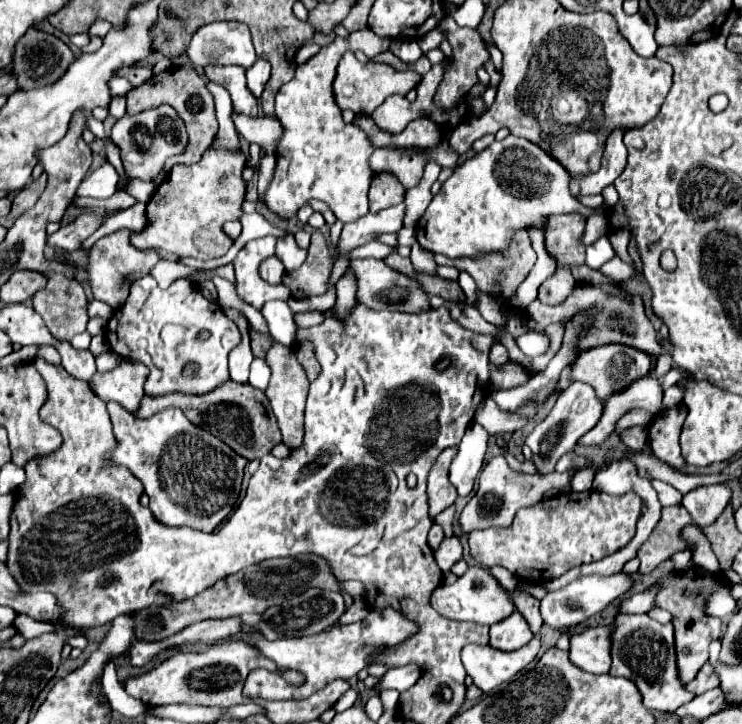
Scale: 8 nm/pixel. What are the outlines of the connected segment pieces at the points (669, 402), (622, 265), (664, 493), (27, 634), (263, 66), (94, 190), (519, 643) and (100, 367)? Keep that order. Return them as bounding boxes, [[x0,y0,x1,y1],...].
[[662,385,684,408],[597,255,633,283],[653,479,683,507],[15,615,57,639],[247,59,271,99],[75,163,119,199],[489,611,533,651],[95,351,121,373]]

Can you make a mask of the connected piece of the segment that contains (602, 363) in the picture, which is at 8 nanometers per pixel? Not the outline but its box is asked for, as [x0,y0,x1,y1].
[571,345,651,401]

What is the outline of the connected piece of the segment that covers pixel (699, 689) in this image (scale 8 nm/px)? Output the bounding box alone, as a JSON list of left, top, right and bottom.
[685,663,721,695]

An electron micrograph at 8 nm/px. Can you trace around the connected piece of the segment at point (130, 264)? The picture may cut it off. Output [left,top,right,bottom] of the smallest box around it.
[85,229,161,311]

